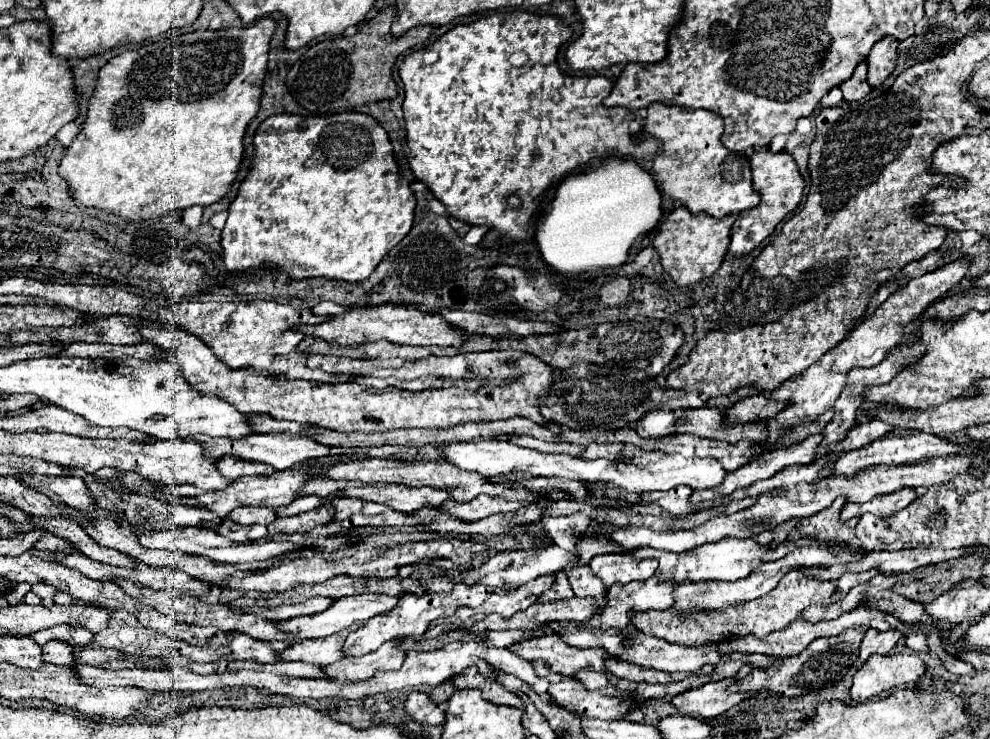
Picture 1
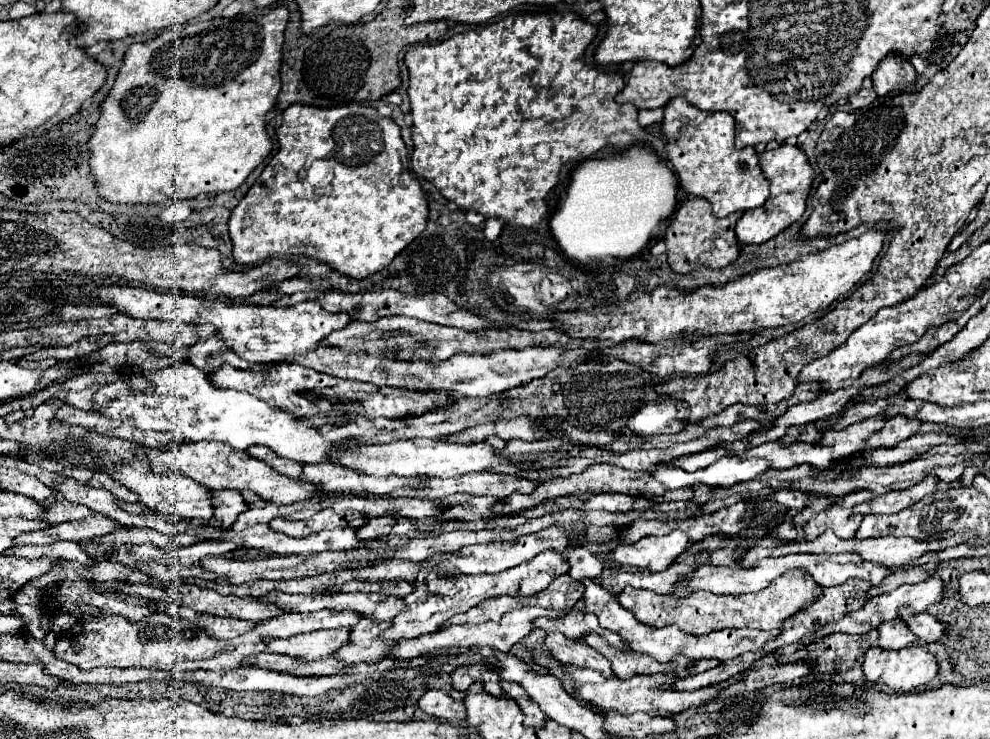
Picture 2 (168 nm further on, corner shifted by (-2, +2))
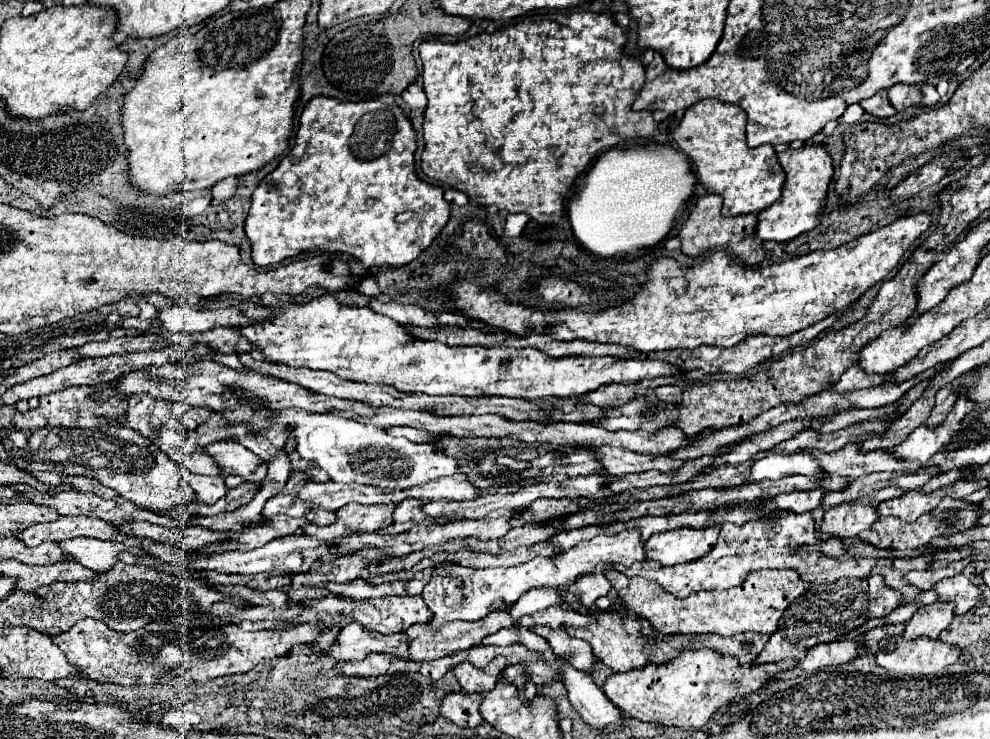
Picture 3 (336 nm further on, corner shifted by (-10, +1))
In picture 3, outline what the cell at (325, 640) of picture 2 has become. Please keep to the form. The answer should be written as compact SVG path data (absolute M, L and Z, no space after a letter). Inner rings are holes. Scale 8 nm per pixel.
M357 622L347 624L335 642L329 646L327 654L337 662L353 662L363 660L369 652L389 652L401 656L407 652L407 636L405 634L377 634Z

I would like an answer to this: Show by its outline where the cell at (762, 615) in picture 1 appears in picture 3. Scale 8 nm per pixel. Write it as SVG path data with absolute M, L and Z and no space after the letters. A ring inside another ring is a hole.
M605 568L607 580L613 584L617 594L623 598L623 604L635 614L647 618L655 630L663 634L719 634L735 636L739 632L759 632L773 634L779 626L779 618L785 608L809 590L807 582L801 582L801 576L795 570L759 570L751 572L745 582L723 592L693 592L687 598L679 600L673 594L665 592L657 582L645 578L629 578L613 568Z

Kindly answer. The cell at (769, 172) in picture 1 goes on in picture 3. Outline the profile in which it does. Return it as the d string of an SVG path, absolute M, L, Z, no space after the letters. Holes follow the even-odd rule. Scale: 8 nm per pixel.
M805 144L797 150L787 148L777 158L779 158L783 172L787 174L785 186L783 186L783 202L779 200L759 212L757 238L773 240L773 242L787 242L787 240L797 238L803 232L813 230L819 224L821 200L825 200L827 186L833 178L833 160L827 154L823 144L811 144L811 146Z

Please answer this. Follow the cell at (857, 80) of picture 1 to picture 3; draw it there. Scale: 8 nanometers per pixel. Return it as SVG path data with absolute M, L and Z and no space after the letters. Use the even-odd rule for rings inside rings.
M887 90L877 92L873 98L861 102L861 106L863 106L863 110L865 110L867 114L873 114L873 116L877 116L877 118L887 118L887 116L893 116L893 114L897 112L897 110L889 104L889 100L887 100Z

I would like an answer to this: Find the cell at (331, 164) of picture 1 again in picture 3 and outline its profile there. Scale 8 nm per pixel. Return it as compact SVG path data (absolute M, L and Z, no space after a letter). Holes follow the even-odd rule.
M315 96L309 100L309 104L305 106L301 118L299 118L299 130L295 136L295 146L291 148L289 156L285 156L279 166L267 174L259 186L253 192L253 204L251 210L247 214L245 220L245 234L251 242L251 258L257 266L269 266L269 264L279 264L285 258L297 256L301 252L311 252L311 250L337 250L337 252L347 252L351 256L355 256L365 268L381 268L381 266L405 266L411 260L415 260L433 240L435 236L441 232L441 228L447 224L449 220L449 202L445 202L443 198L443 188L427 184L423 180L417 178L415 174L415 166L413 166L413 154L417 150L415 144L415 132L411 128L411 122L407 120L407 116L403 114L403 110L393 104L393 106L385 106L379 100L361 100L361 102L335 102L333 98L327 96Z

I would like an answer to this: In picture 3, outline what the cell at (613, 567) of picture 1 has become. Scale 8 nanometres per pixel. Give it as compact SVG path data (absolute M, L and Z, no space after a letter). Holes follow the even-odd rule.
M707 526L701 530L675 528L669 532L653 534L645 542L647 560L661 562L661 566L673 566L697 560L705 556L717 542L717 532L719 530L715 526Z

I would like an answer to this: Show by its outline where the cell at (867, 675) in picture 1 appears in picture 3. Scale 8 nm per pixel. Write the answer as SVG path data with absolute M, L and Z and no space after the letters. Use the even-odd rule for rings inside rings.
M891 636L883 638L879 642L879 652L877 652L877 664L885 668L891 676L909 676L909 678L925 678L939 674L947 666L955 664L959 658L959 648L945 644L941 640L931 640L931 638L917 638L917 640L903 640L901 636Z

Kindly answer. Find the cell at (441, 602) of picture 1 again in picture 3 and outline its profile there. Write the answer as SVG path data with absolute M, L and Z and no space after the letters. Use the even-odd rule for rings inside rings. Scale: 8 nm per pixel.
M627 530L615 536L599 534L593 540L583 540L565 554L559 554L555 558L533 558L531 562L511 566L511 568L463 568L459 564L443 564L433 570L431 582L423 590L423 600L433 612L433 622L427 622L429 628L441 628L443 624L451 620L479 620L487 616L493 608L493 602L503 600L507 604L513 604L523 592L531 588L557 588L567 590L577 576L591 574L599 564L619 564L619 566L631 566L633 562L645 560L643 542L639 530Z

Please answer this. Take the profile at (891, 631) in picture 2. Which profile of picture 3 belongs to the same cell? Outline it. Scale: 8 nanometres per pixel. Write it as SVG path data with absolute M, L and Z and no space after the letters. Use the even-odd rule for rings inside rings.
M935 602L935 604L929 604L929 606L923 606L919 608L913 618L905 624L905 632L903 632L903 638L921 638L921 636L927 636L927 638L937 638L941 630L945 630L951 620L953 620L953 604L947 604L947 602Z

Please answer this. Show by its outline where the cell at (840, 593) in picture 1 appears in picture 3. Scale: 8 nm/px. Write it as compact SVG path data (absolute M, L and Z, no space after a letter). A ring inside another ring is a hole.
M871 576L865 580L837 580L833 584L811 586L807 594L801 594L801 598L793 600L789 610L785 610L785 614L781 616L781 626L775 634L771 634L763 652L755 658L753 666L781 662L785 658L801 660L811 646L839 640L843 634L859 628L869 618L887 616L893 608L899 606L899 598L901 594L885 586L881 576Z

